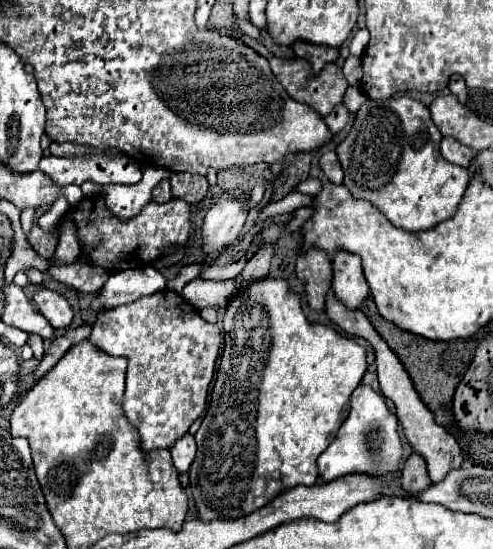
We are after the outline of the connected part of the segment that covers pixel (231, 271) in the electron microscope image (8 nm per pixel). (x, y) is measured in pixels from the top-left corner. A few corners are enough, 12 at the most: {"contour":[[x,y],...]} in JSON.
{"contour":[[247,253],[230,265],[204,264],[199,277],[233,279],[248,262]]}

